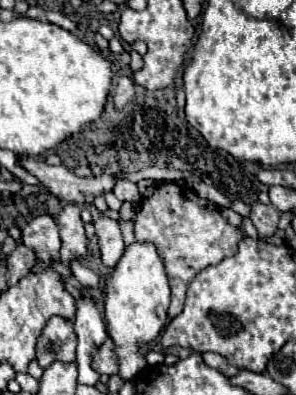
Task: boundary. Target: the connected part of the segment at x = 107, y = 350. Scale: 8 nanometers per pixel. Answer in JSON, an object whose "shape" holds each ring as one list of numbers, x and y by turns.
{"shape":[[108,338,94,354,92,354,92,368,98,372,98,374,116,374,118,372,118,358,112,350,112,340]]}

